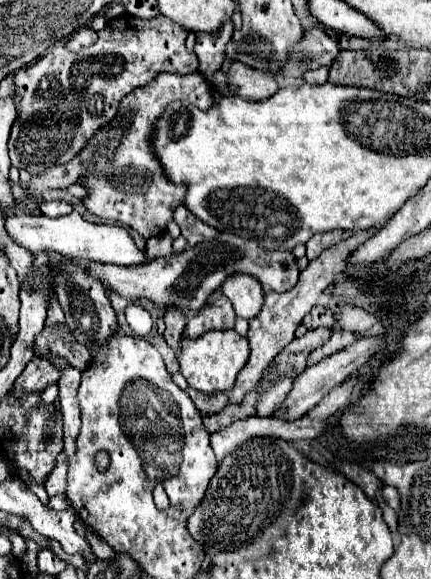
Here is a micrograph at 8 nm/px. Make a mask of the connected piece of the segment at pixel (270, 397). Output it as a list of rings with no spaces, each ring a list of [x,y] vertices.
[[[278,377],[278,379],[274,379],[274,385],[266,387],[260,401],[258,401],[258,415],[270,417],[276,411],[276,407],[284,401],[286,393],[292,387],[292,381],[294,381],[294,377]]]

